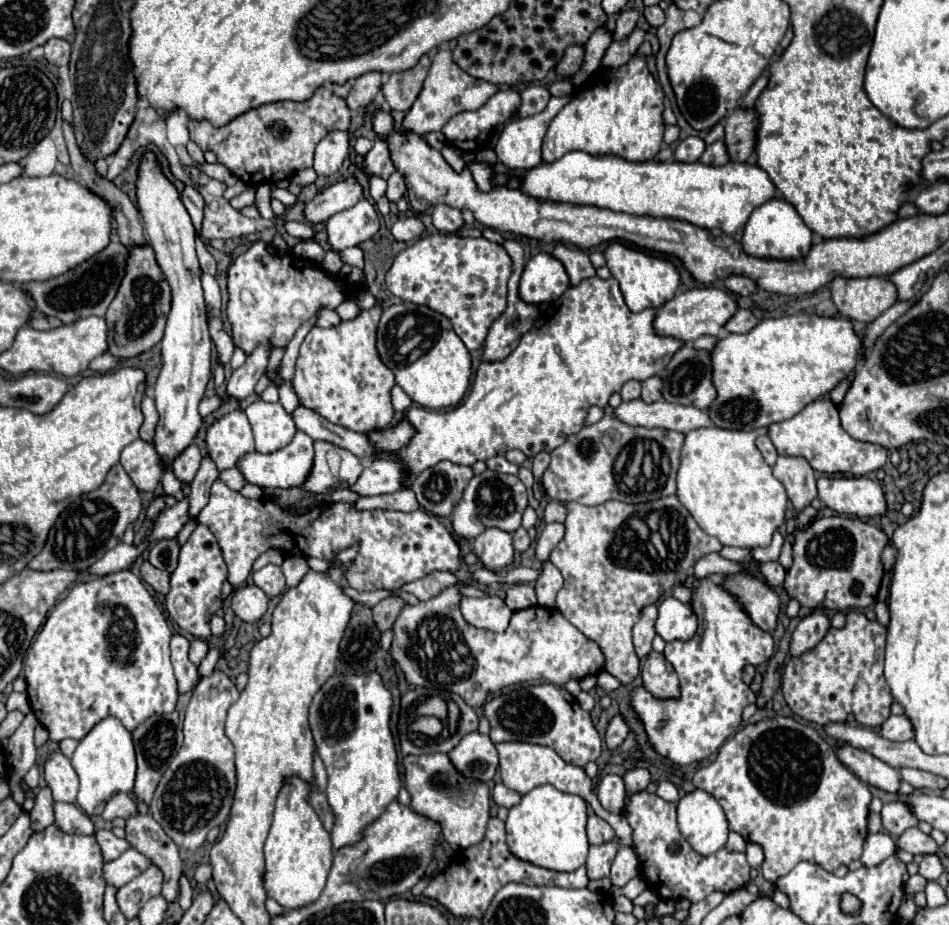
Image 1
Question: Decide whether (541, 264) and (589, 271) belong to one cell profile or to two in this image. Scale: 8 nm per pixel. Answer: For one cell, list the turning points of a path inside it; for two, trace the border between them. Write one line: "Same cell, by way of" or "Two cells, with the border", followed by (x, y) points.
Two cells, with the border (551, 254), (558, 261), (560, 261), (562, 265), (564, 265), (564, 269), (566, 269), (566, 273), (568, 274), (571, 286)

